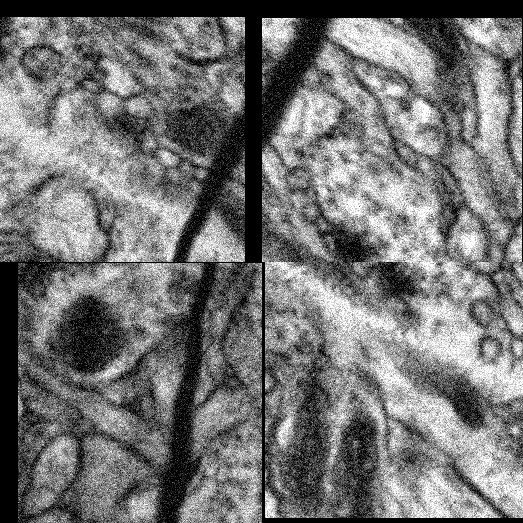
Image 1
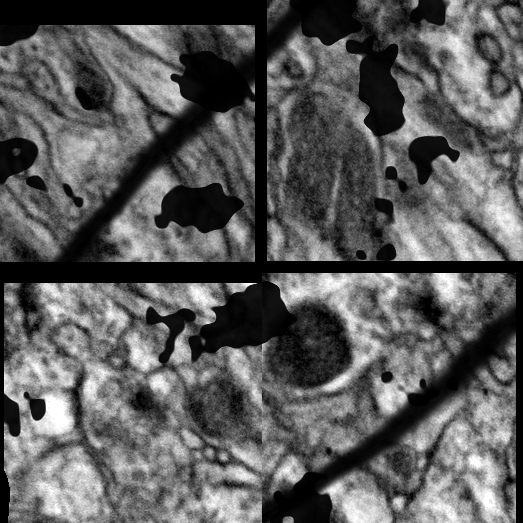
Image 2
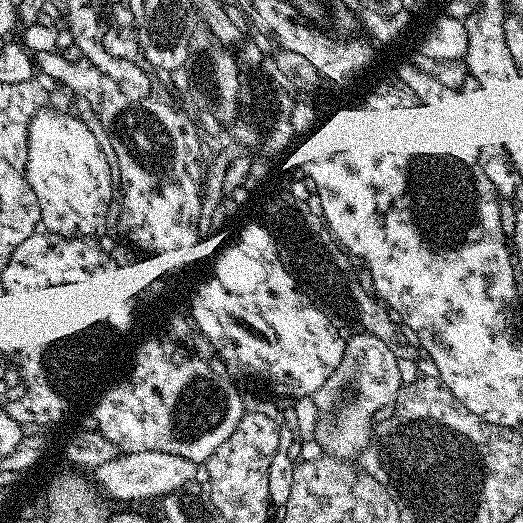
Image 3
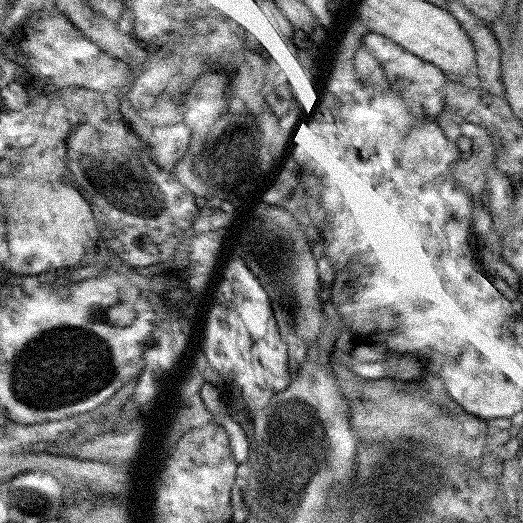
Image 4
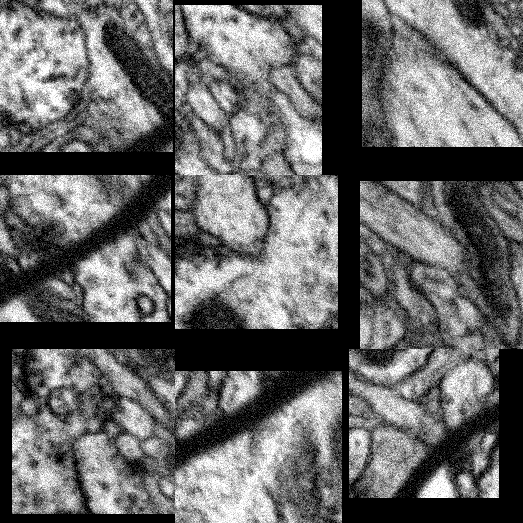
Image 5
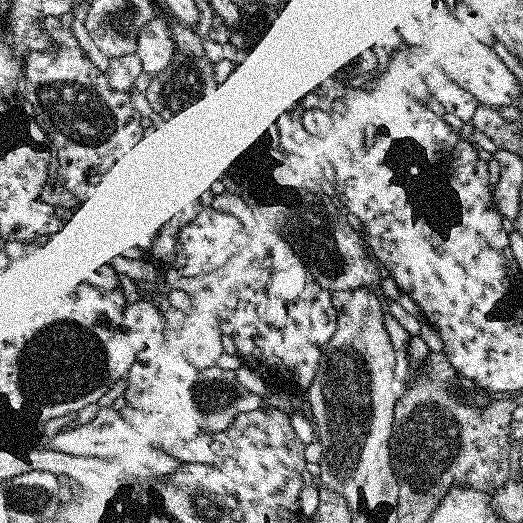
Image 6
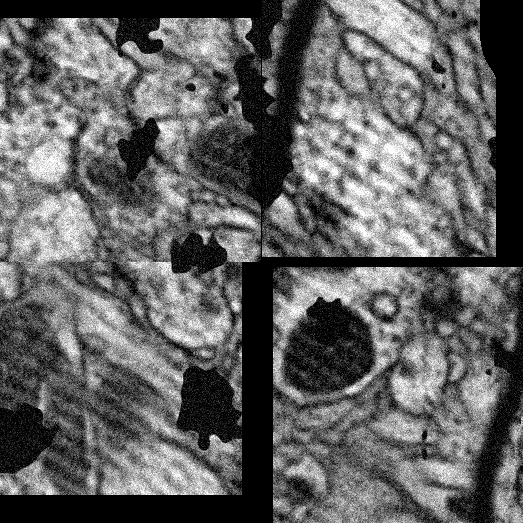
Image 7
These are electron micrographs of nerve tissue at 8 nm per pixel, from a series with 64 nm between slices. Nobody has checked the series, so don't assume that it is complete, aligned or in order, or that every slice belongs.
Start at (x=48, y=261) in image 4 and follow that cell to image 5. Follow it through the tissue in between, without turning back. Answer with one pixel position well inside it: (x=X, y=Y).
(x=228, y=208)

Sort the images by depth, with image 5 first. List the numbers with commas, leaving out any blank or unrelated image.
5, 1, 2, 7, 4, 6, 3

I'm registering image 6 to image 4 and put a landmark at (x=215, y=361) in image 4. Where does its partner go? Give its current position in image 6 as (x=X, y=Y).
(x=246, y=345)

